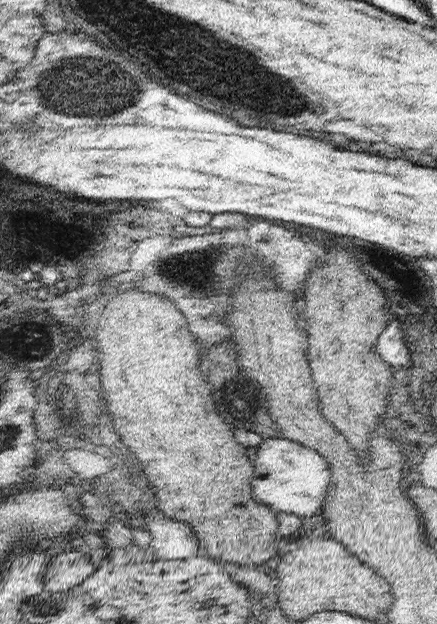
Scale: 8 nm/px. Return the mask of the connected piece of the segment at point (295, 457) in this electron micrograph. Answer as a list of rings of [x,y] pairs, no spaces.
[[[271,438],[258,448],[258,476],[253,482],[254,496],[277,512],[293,512],[303,519],[320,514],[333,484],[333,468],[318,449],[289,438]]]

